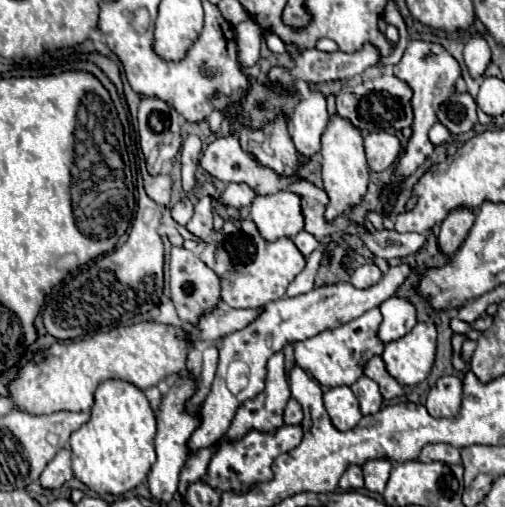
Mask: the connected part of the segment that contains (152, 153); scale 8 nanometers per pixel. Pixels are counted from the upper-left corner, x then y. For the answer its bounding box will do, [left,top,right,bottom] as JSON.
[138,98,180,176]

